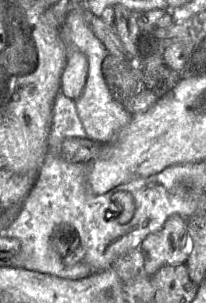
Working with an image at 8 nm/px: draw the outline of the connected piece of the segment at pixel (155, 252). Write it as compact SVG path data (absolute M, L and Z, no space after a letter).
M172 215L159 231L149 234L140 245L147 274L153 276L165 265L185 264L190 246L187 219Z

